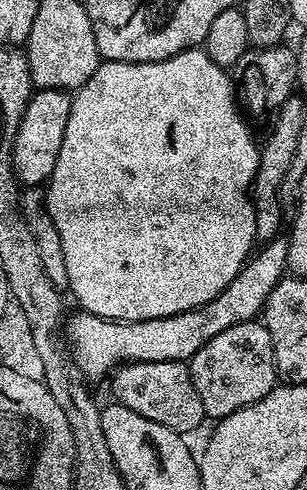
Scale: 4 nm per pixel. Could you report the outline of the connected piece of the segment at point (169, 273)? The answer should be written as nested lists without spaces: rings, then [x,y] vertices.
[[[203,47],[186,48],[158,62],[118,62],[104,60],[81,88],[75,89],[70,106],[70,122],[66,122],[66,135],[62,138],[62,150],[58,150],[58,162],[46,181],[48,213],[58,226],[66,254],[67,291],[77,300],[85,312],[101,316],[104,320],[153,320],[170,318],[186,310],[194,310],[210,302],[241,272],[253,255],[256,238],[256,211],[252,205],[252,179],[258,170],[260,150],[258,140],[252,137],[246,121],[240,117],[236,105],[236,92],[225,69],[219,68]]]

